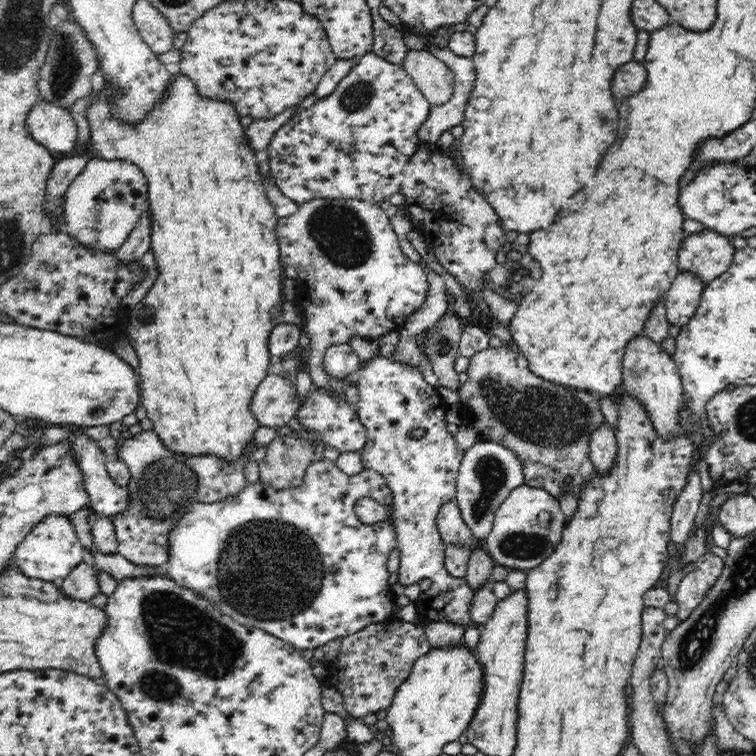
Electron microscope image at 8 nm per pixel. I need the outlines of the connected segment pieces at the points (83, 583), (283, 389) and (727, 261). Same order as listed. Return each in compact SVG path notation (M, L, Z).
M87 561L76 566L58 586L66 597L80 601L89 602L100 593L96 570L93 568L93 563Z
M266 375L261 380L249 404L252 418L258 421L259 427L287 425L301 404L294 396L294 391L295 386L286 375Z
M708 228L701 233L688 234L679 248L679 272L698 275L705 285L712 282L732 264L735 253L732 240Z

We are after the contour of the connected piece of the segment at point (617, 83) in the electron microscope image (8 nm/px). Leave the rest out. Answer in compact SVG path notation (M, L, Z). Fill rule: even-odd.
M628 61L622 68L616 68L612 78L612 94L618 100L624 100L638 93L646 83L647 74L644 65L638 61Z

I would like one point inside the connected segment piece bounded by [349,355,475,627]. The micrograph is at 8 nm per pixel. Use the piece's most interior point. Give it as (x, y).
(421, 473)

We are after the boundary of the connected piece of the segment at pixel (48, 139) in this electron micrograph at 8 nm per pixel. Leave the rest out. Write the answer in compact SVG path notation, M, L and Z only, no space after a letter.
M38 100L30 109L25 125L30 136L52 154L68 156L77 146L76 121L71 109Z

